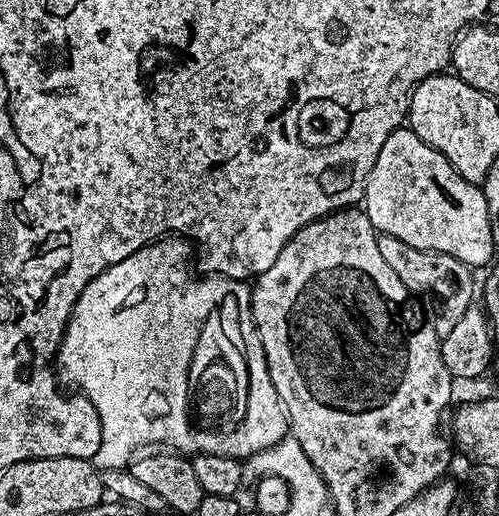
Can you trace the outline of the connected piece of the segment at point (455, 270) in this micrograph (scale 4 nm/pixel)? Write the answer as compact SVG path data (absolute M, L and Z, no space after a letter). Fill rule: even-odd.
M379 234L379 247L381 256L389 263L389 268L397 272L397 277L405 288L410 290L412 295L419 296L422 290L447 290L443 298L443 307L439 315L434 315L435 331L439 339L449 336L453 332L457 320L467 311L477 298L477 278L473 275L472 267L467 266L461 260L457 260L448 254L413 248L413 244L405 244L405 240L397 240L397 236Z

